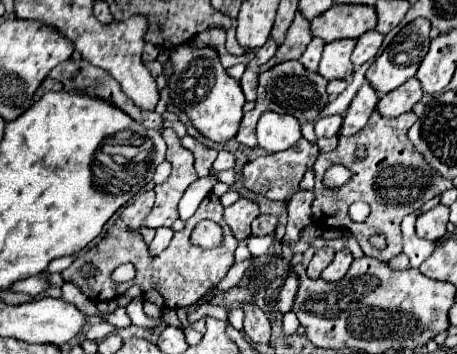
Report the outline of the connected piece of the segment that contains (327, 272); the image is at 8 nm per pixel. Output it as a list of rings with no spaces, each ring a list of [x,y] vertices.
[[[344,249],[344,251],[338,251],[336,257],[334,257],[334,261],[330,263],[330,267],[326,267],[326,269],[322,271],[320,279],[328,281],[328,283],[338,283],[338,281],[342,281],[344,275],[348,273],[350,263],[352,263],[352,255],[350,255],[346,249]]]

